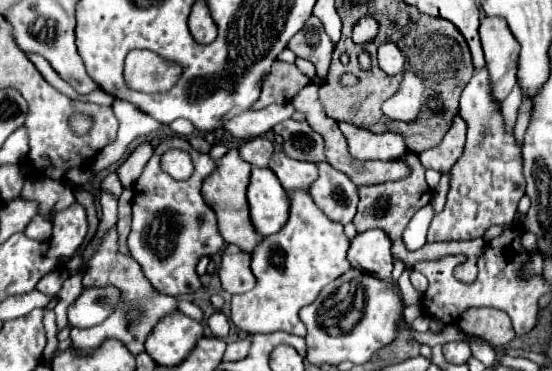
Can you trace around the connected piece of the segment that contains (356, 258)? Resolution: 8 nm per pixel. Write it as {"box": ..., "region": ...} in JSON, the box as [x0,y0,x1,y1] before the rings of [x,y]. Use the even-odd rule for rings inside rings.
{"box":[348,230,394,280],"region":[[[366,230],[350,240],[348,262],[380,280],[390,278],[394,258],[390,252],[390,238],[382,230]]]}

